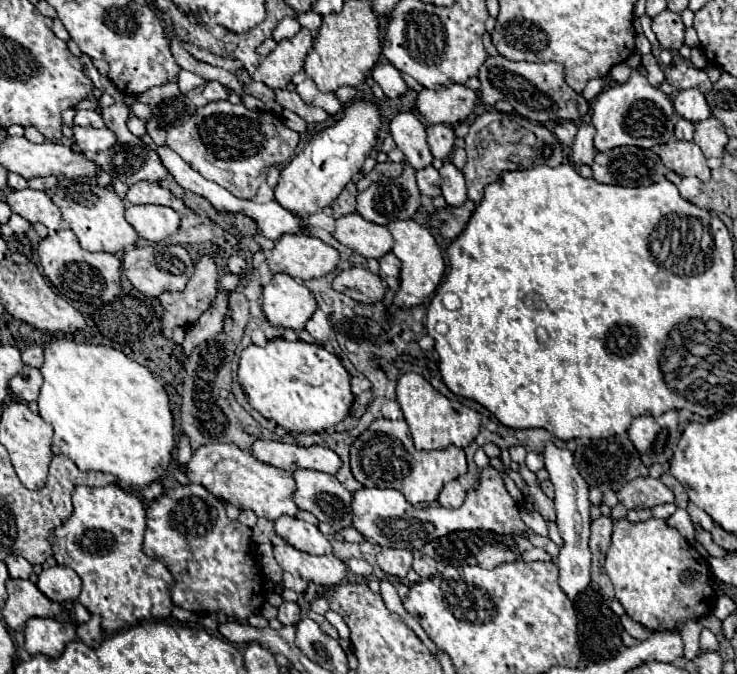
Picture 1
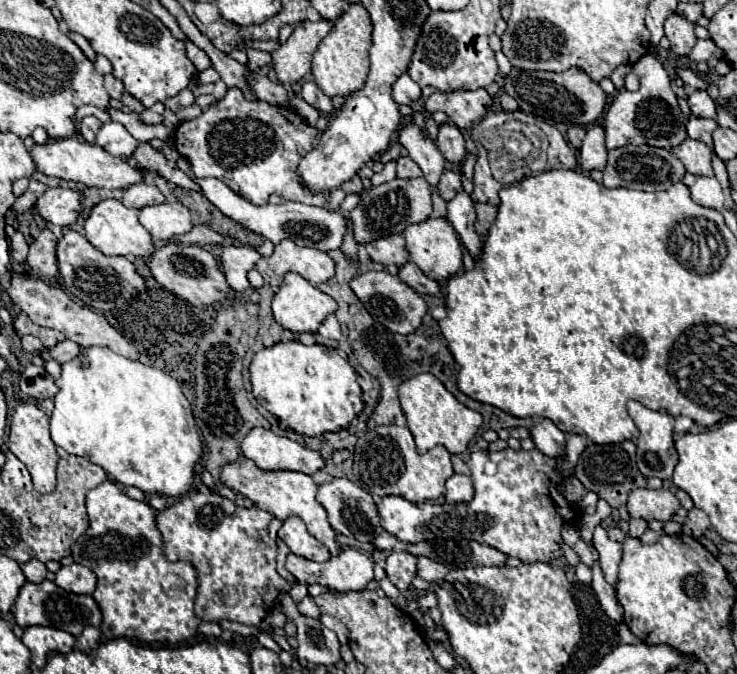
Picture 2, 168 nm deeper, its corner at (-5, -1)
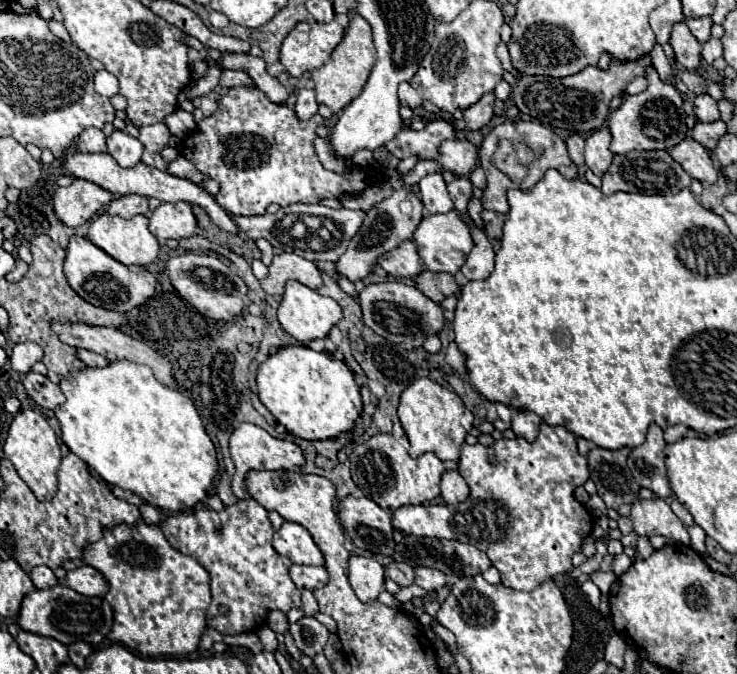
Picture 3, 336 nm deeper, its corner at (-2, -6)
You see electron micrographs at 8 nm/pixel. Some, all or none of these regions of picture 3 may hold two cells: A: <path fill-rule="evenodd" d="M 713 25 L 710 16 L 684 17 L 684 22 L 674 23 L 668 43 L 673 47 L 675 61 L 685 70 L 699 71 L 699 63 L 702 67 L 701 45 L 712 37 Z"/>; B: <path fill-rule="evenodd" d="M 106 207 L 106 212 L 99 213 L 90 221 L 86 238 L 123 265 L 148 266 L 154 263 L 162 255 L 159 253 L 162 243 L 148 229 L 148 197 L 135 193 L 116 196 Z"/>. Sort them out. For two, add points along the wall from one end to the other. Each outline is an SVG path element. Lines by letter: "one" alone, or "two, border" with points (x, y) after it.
A: two, border (684, 21), (684, 24), (701, 44)
B: two, border (105, 212), (116, 214), (122, 218), (130, 218), (139, 213), (147, 216)

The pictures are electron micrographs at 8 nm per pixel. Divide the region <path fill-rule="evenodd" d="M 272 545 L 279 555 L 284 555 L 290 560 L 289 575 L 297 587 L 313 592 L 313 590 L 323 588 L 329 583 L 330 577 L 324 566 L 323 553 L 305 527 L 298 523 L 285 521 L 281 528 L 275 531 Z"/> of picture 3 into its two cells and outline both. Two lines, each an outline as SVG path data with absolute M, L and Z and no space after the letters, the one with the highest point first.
M285 521L281 528L275 531L272 542L273 548L279 553L287 557L292 564L324 566L324 557L319 547L317 547L313 537L305 527L298 523Z
M290 564L289 575L297 587L312 591L329 583L329 573L325 566Z

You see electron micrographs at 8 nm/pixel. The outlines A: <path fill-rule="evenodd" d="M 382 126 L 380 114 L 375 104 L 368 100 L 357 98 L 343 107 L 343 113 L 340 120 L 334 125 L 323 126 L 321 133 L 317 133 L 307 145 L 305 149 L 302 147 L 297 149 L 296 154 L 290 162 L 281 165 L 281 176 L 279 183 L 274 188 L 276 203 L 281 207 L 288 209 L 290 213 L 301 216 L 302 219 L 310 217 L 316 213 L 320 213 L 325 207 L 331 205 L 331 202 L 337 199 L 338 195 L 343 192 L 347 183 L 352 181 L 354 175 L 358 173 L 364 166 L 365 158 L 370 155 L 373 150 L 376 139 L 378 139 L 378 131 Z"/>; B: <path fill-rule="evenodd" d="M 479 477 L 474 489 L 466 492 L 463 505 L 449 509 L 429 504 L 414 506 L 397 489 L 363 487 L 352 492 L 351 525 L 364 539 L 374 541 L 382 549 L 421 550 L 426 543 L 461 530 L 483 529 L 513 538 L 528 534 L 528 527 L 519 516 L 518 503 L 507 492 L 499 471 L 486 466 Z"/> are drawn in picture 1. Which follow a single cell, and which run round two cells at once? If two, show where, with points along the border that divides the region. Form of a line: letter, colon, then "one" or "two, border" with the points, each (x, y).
A: one
B: one

